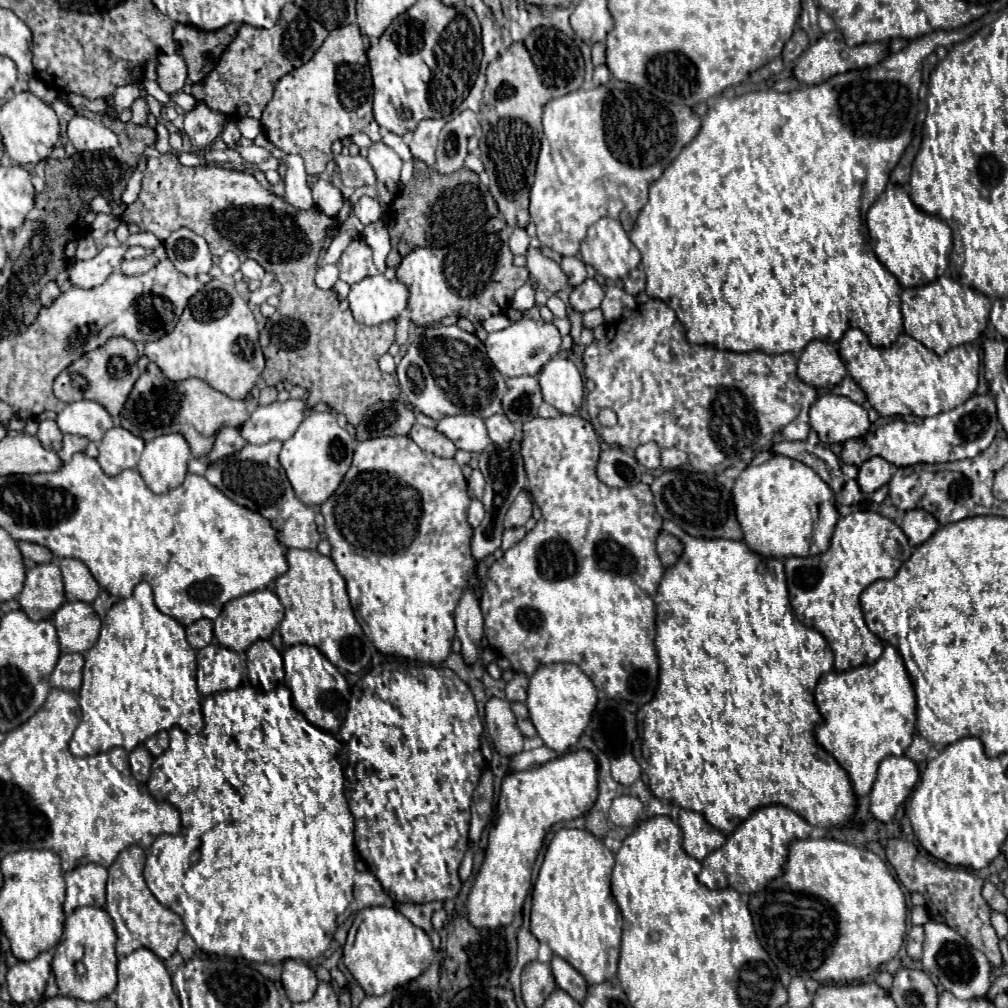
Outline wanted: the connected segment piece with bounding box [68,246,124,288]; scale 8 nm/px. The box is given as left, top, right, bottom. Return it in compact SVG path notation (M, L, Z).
M104 246L92 260L78 262L70 268L70 282L80 288L94 288L100 286L112 272L114 268L122 262L124 248L118 246Z

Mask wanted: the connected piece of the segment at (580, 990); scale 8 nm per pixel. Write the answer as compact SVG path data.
M554 956L550 960L550 968L552 968L552 974L554 974L554 980L556 980L556 986L560 986L564 992L568 992L574 1000L582 1002L584 996L586 996L586 980L582 978L580 972L576 972L564 958L560 956Z

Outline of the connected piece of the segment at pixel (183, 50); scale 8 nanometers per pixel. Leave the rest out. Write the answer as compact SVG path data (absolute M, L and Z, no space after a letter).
M186 24L174 26L174 40L178 40L178 50L188 66L188 78L194 84L212 72L226 46L234 40L238 28L238 24L228 24L216 32L202 32L200 28Z

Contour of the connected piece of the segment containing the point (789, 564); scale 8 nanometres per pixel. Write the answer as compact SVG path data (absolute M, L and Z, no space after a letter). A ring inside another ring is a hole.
M866 510L852 512L838 520L830 548L824 554L784 560L792 610L804 626L816 628L828 640L834 652L836 672L846 672L860 664L874 664L880 658L884 644L864 622L860 594L868 584L880 578L894 578L910 554L912 548L902 528L886 516Z

